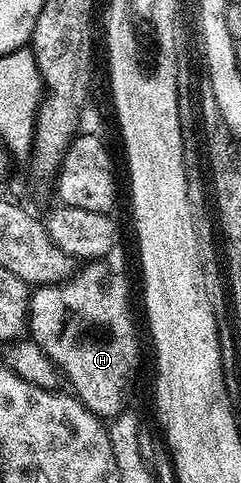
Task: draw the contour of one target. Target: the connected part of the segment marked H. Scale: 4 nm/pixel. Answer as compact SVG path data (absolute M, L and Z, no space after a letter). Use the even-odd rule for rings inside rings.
M90 262L85 265L86 269L75 271L73 275L62 281L61 284L47 284L33 289L30 298L30 314L28 317L28 332L33 340L52 358L52 362L57 368L62 369L63 377L71 384L73 395L81 400L82 405L88 411L94 413L99 418L113 418L119 416L121 412L127 411L126 399L130 396L130 383L134 380L134 367L138 364L138 336L134 333L134 320L130 317L130 288L126 285L126 280L118 272L113 272L106 262Z

